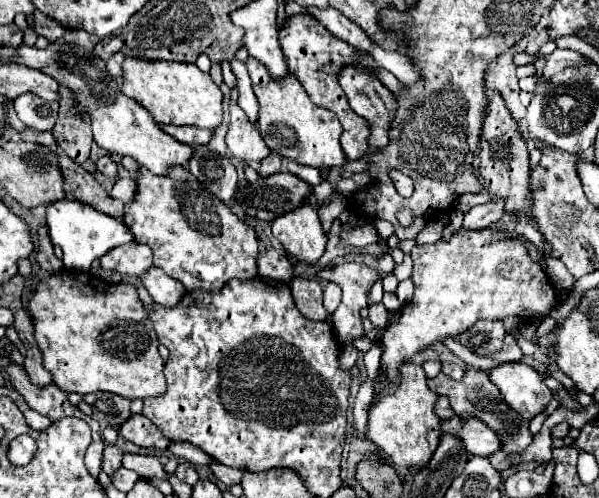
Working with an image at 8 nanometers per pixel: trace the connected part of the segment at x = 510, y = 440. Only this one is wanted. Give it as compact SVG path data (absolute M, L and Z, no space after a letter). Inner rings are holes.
M469 370L465 372L463 380L451 380L447 378L443 372L431 380L427 380L429 388L441 396L447 396L455 414L471 414L475 418L479 418L481 422L485 422L489 428L493 428L495 432L501 434L503 440L503 452L513 454L513 452L521 452L523 448L527 448L531 444L531 432L529 432L529 422L521 420L501 398L497 386L491 384L489 374L479 372L479 370Z

